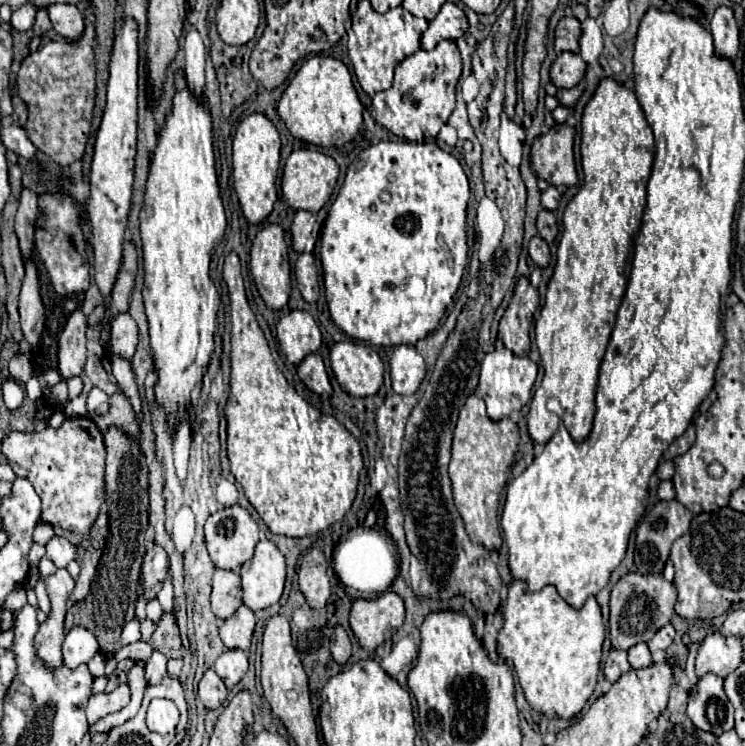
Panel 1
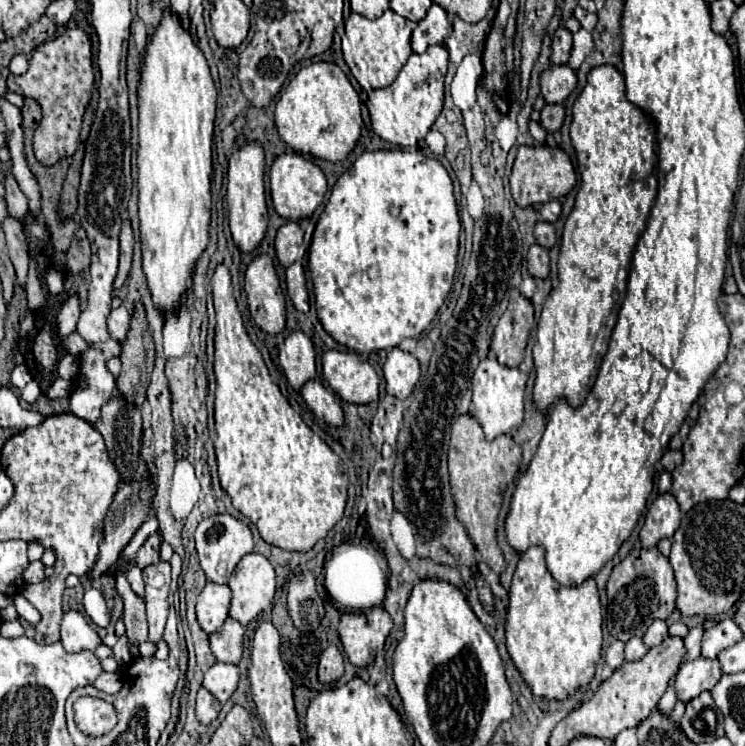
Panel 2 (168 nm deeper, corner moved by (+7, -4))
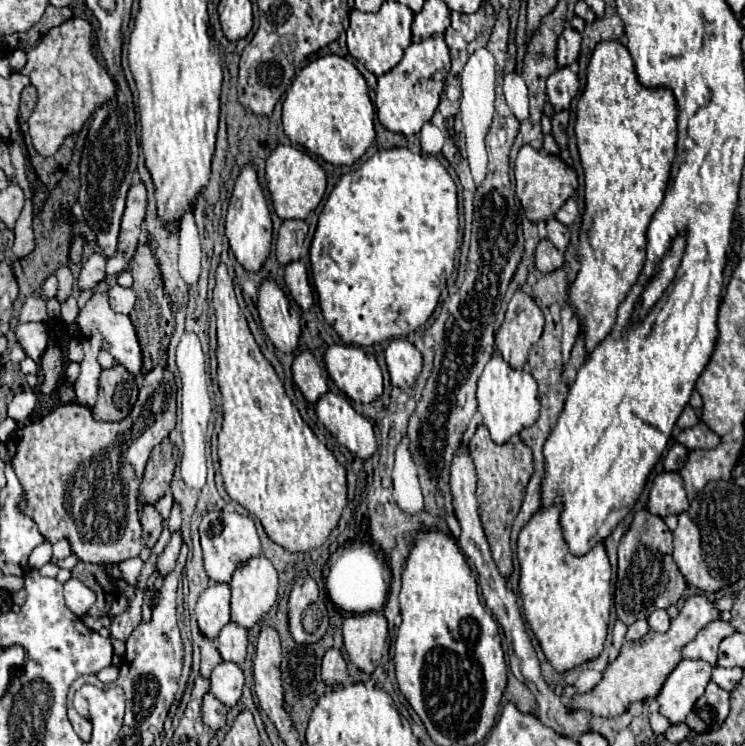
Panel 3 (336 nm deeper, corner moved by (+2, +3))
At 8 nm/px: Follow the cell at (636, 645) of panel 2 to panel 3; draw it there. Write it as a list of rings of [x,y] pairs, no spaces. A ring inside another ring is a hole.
[[[636,620],[634,624],[628,626],[626,640],[640,640],[642,636],[646,636],[646,632],[648,632],[648,622],[646,620]]]

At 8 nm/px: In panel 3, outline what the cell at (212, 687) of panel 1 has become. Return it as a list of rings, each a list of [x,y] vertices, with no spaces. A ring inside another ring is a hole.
[[[206,694],[204,696],[204,704],[202,704],[202,716],[204,716],[204,724],[210,726],[212,730],[220,730],[226,724],[226,706],[214,698],[214,694]]]

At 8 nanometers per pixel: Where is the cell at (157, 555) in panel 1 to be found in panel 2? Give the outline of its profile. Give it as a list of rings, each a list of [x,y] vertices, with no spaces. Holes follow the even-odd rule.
[[[153,533],[145,541],[145,545],[139,549],[137,557],[135,557],[137,567],[145,569],[145,567],[149,567],[149,563],[157,563],[157,559],[159,559],[159,547],[161,547],[161,537],[159,537],[159,533]]]

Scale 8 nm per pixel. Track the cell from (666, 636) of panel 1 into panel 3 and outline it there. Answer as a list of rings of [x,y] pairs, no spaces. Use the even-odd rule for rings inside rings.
[[[654,610],[648,616],[648,624],[654,632],[666,632],[670,628],[670,616],[666,614],[666,610]]]

